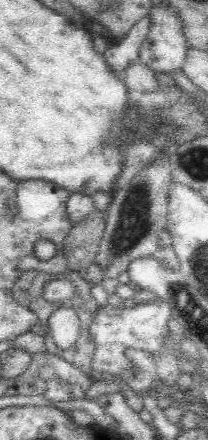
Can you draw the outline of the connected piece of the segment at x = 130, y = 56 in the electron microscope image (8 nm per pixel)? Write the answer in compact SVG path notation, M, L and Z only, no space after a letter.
M148 16L141 18L113 47L104 51L107 66L117 75L123 76L126 68L140 60L141 45L146 39L150 25Z

